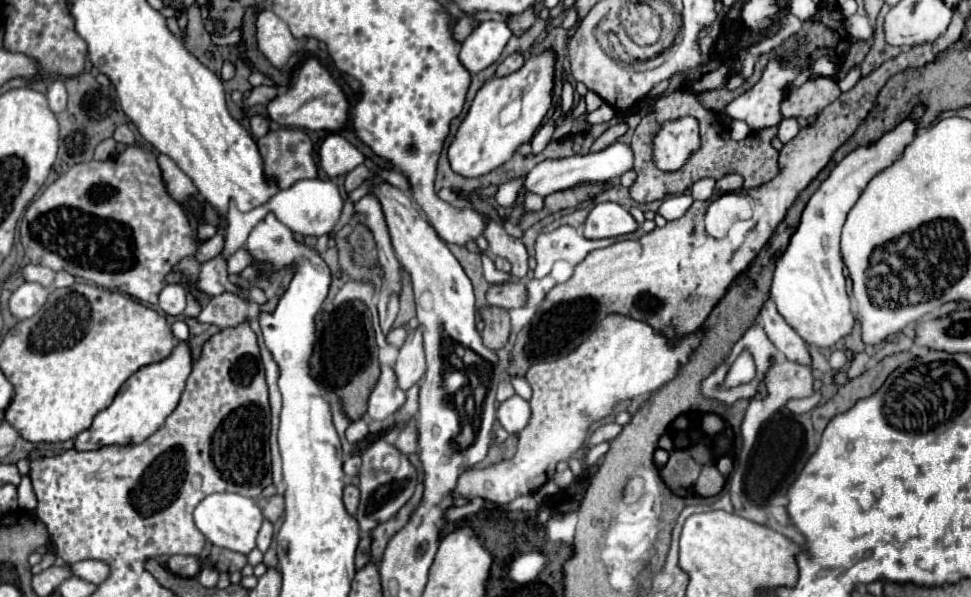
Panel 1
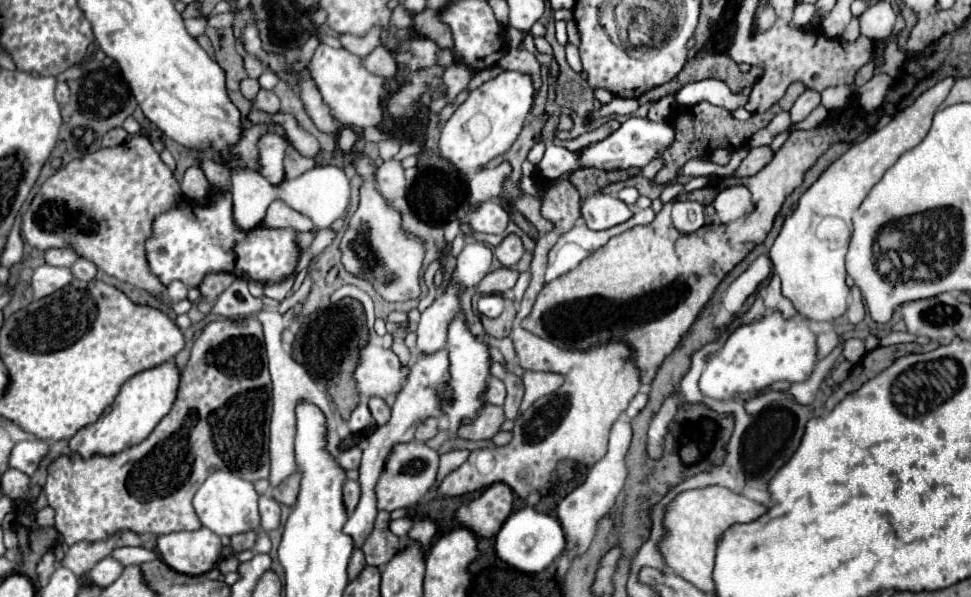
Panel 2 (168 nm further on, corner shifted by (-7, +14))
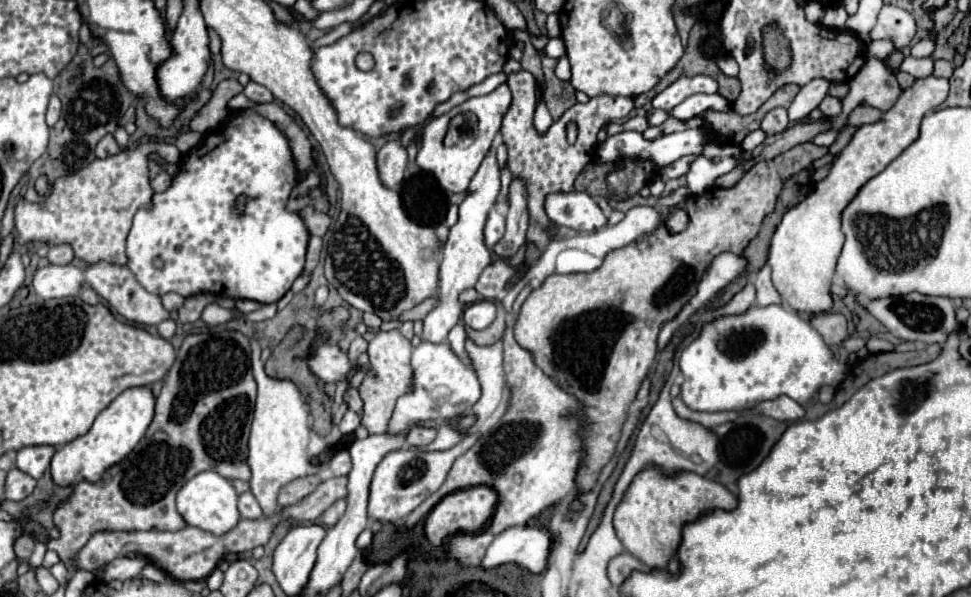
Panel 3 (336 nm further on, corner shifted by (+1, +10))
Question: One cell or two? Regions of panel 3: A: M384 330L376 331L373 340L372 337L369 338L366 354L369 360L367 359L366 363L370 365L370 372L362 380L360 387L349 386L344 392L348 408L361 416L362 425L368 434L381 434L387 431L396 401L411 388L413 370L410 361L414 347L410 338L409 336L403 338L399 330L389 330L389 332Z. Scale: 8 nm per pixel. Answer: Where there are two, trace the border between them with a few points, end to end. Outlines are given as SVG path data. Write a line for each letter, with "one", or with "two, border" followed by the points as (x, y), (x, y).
A: two, border (357, 388), (363, 404), (361, 415)

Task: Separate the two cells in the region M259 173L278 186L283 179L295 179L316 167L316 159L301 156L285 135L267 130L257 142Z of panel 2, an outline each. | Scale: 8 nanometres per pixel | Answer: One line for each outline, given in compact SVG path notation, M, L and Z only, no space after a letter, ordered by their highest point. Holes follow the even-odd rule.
M267 130L257 142L260 176L275 186L286 179L284 168L286 148L288 148L288 139L273 130Z
M288 143L284 159L286 179L295 179L308 170L316 167L317 164L315 161L316 159L309 159L305 156L301 156L296 148L293 147L293 144Z

